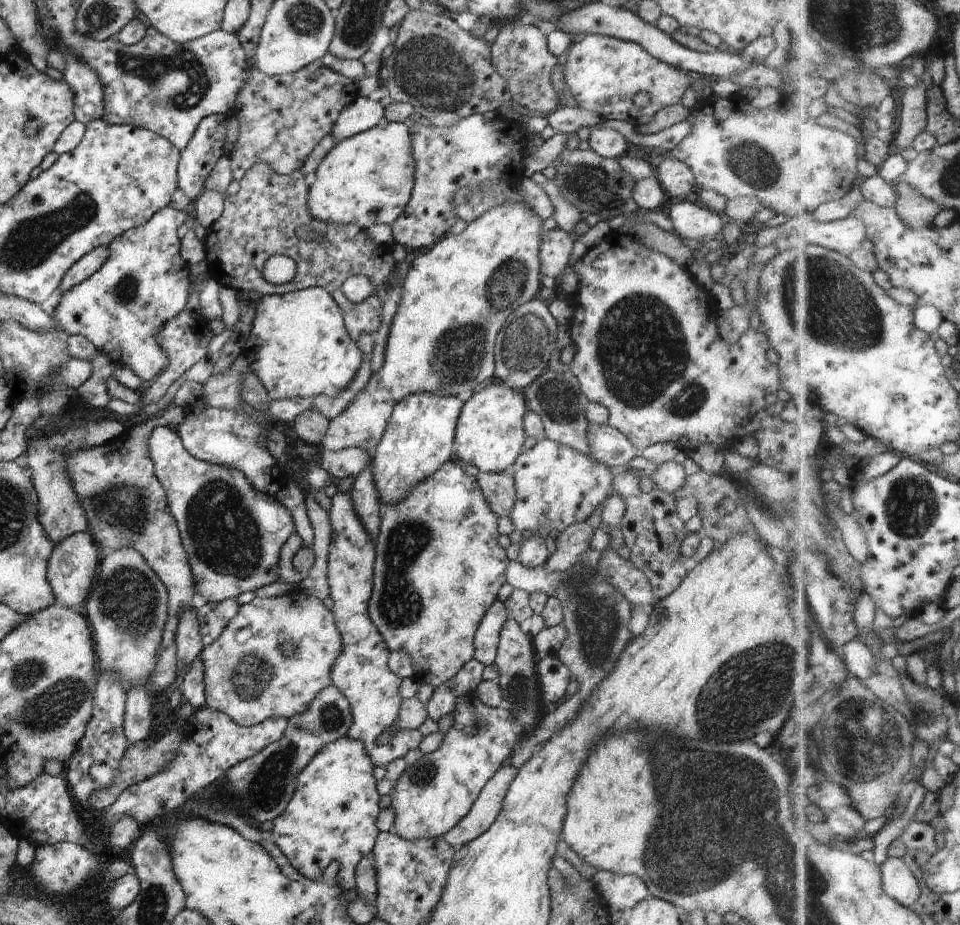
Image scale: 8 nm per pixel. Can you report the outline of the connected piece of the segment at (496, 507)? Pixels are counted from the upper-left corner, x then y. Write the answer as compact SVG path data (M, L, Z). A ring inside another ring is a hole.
M479 471L475 479L492 512L497 517L509 517L517 495L512 474Z

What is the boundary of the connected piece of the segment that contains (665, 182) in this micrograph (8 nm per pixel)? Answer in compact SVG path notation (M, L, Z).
M669 154L654 169L661 187L674 198L682 198L697 190L693 170Z

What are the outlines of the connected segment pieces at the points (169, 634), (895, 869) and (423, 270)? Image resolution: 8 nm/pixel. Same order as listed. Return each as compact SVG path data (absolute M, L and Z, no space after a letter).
M168 406L161 415L152 416L145 423L128 430L116 437L112 442L104 443L99 447L87 447L75 450L67 458L67 475L71 478L71 484L79 501L84 507L88 519L88 532L98 546L109 548L110 551L129 548L138 551L142 558L147 560L148 566L160 577L168 593L168 618L162 642L158 649L158 662L154 672L151 674L151 684L154 694L160 694L166 687L175 686L177 678L177 622L178 617L186 610L192 608L191 602L194 598L195 588L188 557L181 543L179 530L168 508L167 494L160 481L156 478L154 463L149 455L147 445L152 429L158 426L173 426L176 428L184 422L185 413L182 406Z
M890 857L883 864L882 870L886 892L904 906L916 904L918 908L918 900L922 896L920 878L904 858Z
M518 199L515 203L506 203L502 206L498 205L492 210L486 211L486 214L483 214L480 218L469 222L467 228L459 235L448 234L448 236L440 239L433 249L428 250L426 254L420 254L417 258L410 259L411 265L401 288L401 301L398 303L396 314L394 314L392 322L390 323L387 343L383 352L383 365L377 371L371 373L371 378L367 382L366 388L359 390L359 393L356 393L356 396L354 396L353 401L350 401L350 404L336 418L330 421L328 430L321 442L322 447L331 451L356 447L372 455L384 434L394 407L407 396L413 395L414 393L428 393L438 397L457 397L458 394L468 392L468 390L477 393L496 381L495 340L497 334L502 330L502 325L506 322L506 318L521 304L539 296L539 291L542 288L539 257L542 223L543 220L538 218L530 210L522 199Z

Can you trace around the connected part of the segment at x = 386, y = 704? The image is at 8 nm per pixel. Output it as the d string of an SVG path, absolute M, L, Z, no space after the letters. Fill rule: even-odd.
M337 492L337 493L336 493L336 494L335 494L335 495L334 495L334 497L333 497L333 498L331 498L331 499L332 499L332 508L331 508L331 510L330 510L330 511L329 511L329 517L330 517L330 522L331 522L331 527L332 527L332 534L331 534L331 539L330 539L330 546L329 546L329 553L328 553L328 570L327 570L327 571L328 571L328 574L327 574L327 575L328 575L328 584L329 584L329 589L330 589L330 592L329 592L329 593L330 593L330 597L331 597L331 598L332 598L332 600L333 600L333 601L334 601L334 607L333 607L333 609L332 609L332 614L333 614L333 615L334 615L334 618L335 618L335 623L336 623L336 626L337 626L337 629L338 629L338 630L339 630L339 631L340 631L340 636L341 636L341 639L342 639L342 644L343 644L343 645L342 645L342 652L341 652L341 653L340 653L340 654L339 654L339 655L338 655L338 658L337 658L337 659L336 659L336 662L335 662L335 663L334 663L334 664L333 664L333 667L332 667L332 670L331 670L331 679L332 679L332 685L334 685L334 686L336 686L336 688L339 688L339 689L340 689L340 692L342 692L342 694L343 694L343 695L344 695L344 696L345 696L345 697L346 697L346 698L347 698L347 699L348 699L348 702L349 702L349 703L350 703L350 706L351 706L351 711L352 711L352 716L353 716L353 721L352 721L352 726L350 726L350 728L349 728L349 729L348 729L348 732L347 732L347 737L348 737L348 738L351 738L351 739L354 739L354 740L357 740L357 741L360 741L360 742L363 742L363 745L364 745L364 746L365 746L365 751L366 751L366 754L367 754L367 755L368 755L368 756L369 756L369 757L370 757L370 758L371 758L371 761L372 761L372 762L373 762L373 764L376 764L376 765L379 765L379 766L386 766L386 765L388 765L388 764L389 764L389 762L392 762L392 761L393 761L393 760L396 760L396 759L399 759L399 758L400 758L400 757L404 757L404 756L406 756L406 754L408 754L408 752L410 752L410 750L412 750L412 749L414 749L414 748L418 748L418 747L420 747L420 746L421 746L421 745L422 745L422 739L423 739L423 738L424 738L424 736L423 736L423 735L422 735L422 733L420 733L420 731L419 731L419 730L418 730L418 729L412 729L412 730L410 730L410 729L404 729L404 730L402 730L402 729L396 729L396 730L395 730L395 724L396 724L396 721L397 721L397 718L398 718L398 717L399 717L399 710L400 710L400 707L401 707L401 700L402 700L402 699L403 699L403 698L402 698L402 697L401 697L401 696L400 696L400 693L399 693L399 686L400 686L400 685L401 685L401 680L402 680L402 679L401 679L401 678L398 678L398 675L397 675L397 674L394 674L394 673L393 673L393 672L392 672L392 671L391 671L391 670L390 670L390 667L389 667L389 666L388 666L388 659L389 659L389 656L390 656L390 655L391 655L391 652L390 652L390 651L389 651L389 650L388 650L388 647L387 647L387 646L386 646L386 643L385 643L385 642L384 642L384 639L383 639L383 638L382 638L382 635L381 635L381 634L380 634L380 633L379 633L379 632L378 632L378 629L377 629L377 628L376 628L376 627L375 627L375 626L374 626L374 623L373 623L373 622L372 622L372 621L371 621L371 620L370 620L370 617L369 617L369 606L368 606L368 601L369 601L369 600L370 600L370 597L371 597L371 592L372 592L372 589L373 589L373 564L374 564L374 561L375 561L375 556L376 556L376 553L375 553L375 544L374 544L374 543L372 543L372 542L371 542L371 536L370 536L370 535L369 535L369 534L368 534L368 533L367 533L367 532L366 532L366 531L365 531L365 528L364 528L364 526L363 526L363 524L362 524L362 523L361 523L361 520L360 520L360 518L359 518L359 516L358 516L358 515L357 515L357 514L356 514L356 511L355 511L355 510L354 510L354 507L353 507L353 504L352 504L352 501L351 501L351 496L350 496L350 495L349 495L349 492L348 492L348 493L342 493L342 492ZM394 730L395 730L395 731L394 731ZM388 731L394 731L394 732L393 732L393 735L392 735L392 736L391 736L391 738L390 738L390 741L388 741L388 742L386 742L386 743L384 743L384 744L382 744L382 743L378 743L378 739L379 739L379 738L380 738L380 737L381 737L381 736L382 736L382 735L383 735L383 734L384 734L384 733L385 733L385 732L388 732Z

